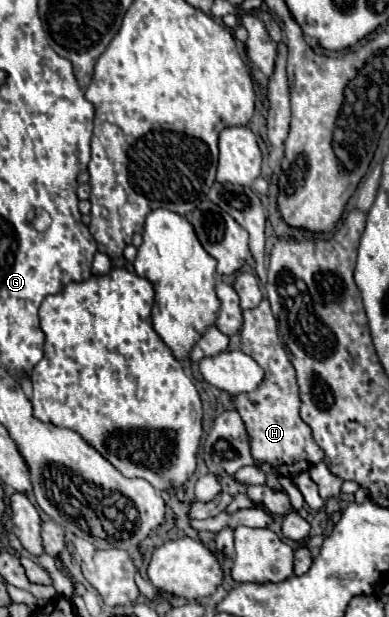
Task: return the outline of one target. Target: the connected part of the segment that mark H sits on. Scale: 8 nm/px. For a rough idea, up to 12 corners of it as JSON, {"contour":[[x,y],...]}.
{"contour":[[266,297],[242,311],[240,349],[264,369],[232,395],[252,459],[280,477],[324,451],[298,415],[294,367]]}

